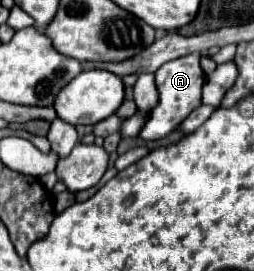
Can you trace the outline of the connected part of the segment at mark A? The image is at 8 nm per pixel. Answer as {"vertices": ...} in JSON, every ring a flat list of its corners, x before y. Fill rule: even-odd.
{"vertices":[[200,53,184,55,164,63,156,71,156,87,160,93,160,101,152,109,146,125,140,131,140,137,146,141,156,141,166,137,172,129,176,129,196,107,202,105,202,85,204,85,204,71,200,67]]}

